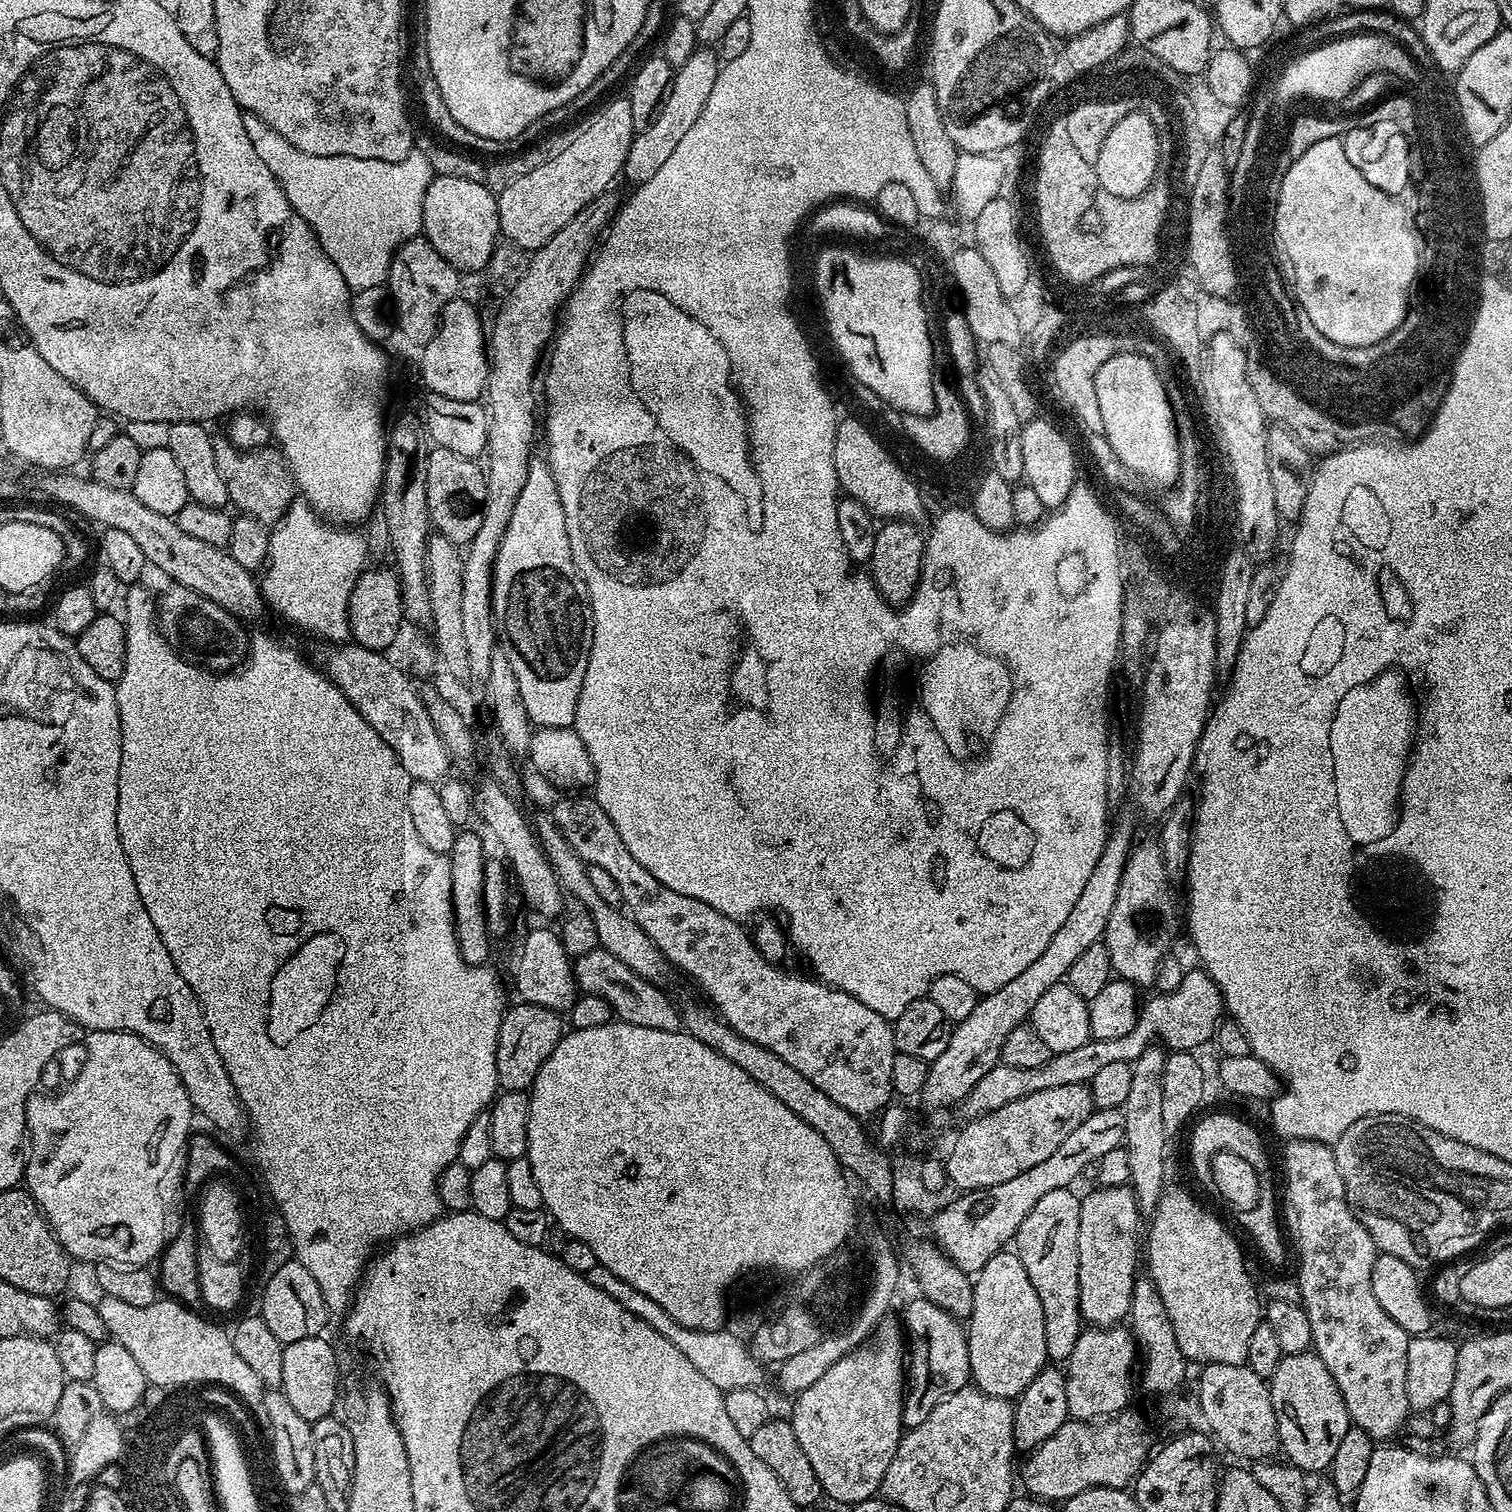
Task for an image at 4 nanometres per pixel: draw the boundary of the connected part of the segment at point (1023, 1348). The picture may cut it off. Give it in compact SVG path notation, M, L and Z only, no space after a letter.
M1001 1250L993 1254L988 1262L975 1273L972 1286L972 1315L967 1317L968 1353L970 1354L971 1383L986 1394L1011 1401L1021 1396L1038 1378L1038 1374L1049 1363L1046 1354L1046 1322L1042 1318L1042 1302L1030 1283L1030 1274L1022 1266L1020 1257L1012 1250Z

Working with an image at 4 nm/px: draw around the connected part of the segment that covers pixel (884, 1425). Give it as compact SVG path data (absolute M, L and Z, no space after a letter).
M892 1318L881 1320L867 1342L857 1345L844 1358L838 1358L838 1362L834 1362L814 1386L802 1390L793 1399L796 1401L792 1404L790 1423L798 1438L798 1446L802 1446L814 1474L818 1474L821 1493L845 1506L861 1504L879 1493L882 1478L890 1462L894 1462L900 1437L905 1431L906 1344L902 1339L901 1325L897 1321L896 1324Z

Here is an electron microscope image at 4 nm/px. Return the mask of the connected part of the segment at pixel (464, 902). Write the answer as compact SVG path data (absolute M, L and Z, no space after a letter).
M457 831L452 851L447 853L450 866L450 886L452 887L452 917L456 922L458 950L468 964L487 965L488 955L492 952L493 937L488 934L486 910L482 899L482 882L484 881L484 844L476 832Z

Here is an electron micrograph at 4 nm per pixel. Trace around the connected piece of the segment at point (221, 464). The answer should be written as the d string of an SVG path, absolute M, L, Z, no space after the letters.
M226 438L213 439L214 462L218 462L218 474L228 483L228 498L237 513L247 514L264 521L265 525L275 525L288 511L298 496L292 472L284 463L283 455L275 447L255 448L243 452L235 448Z

